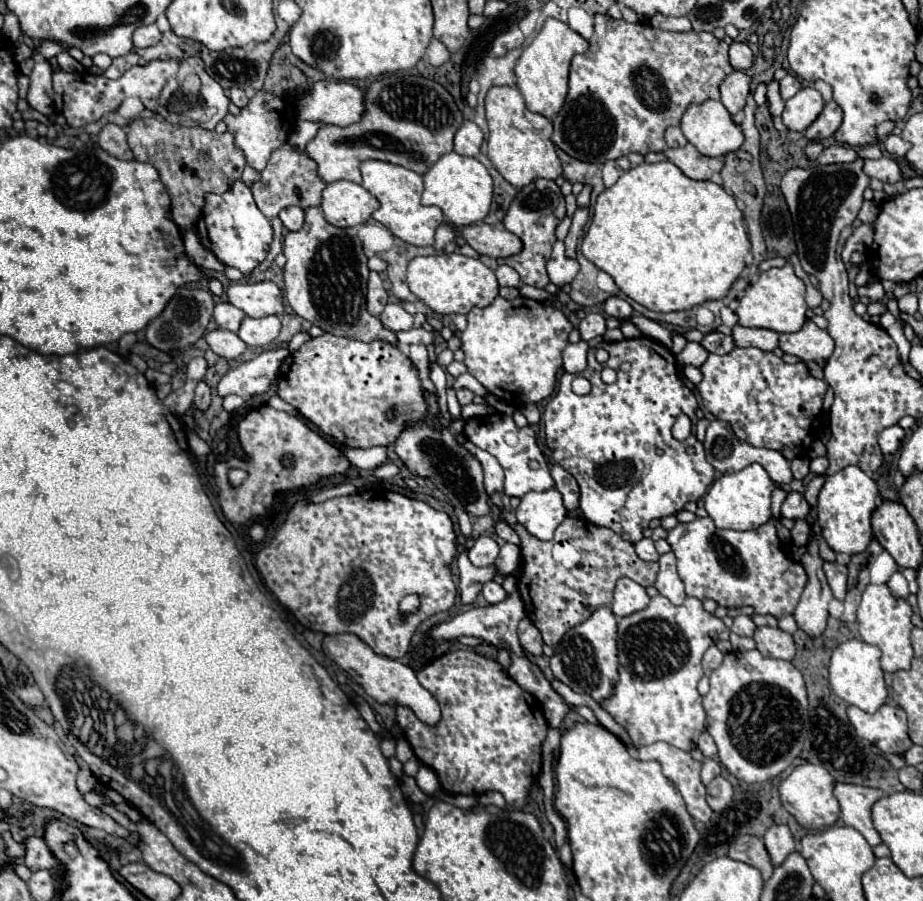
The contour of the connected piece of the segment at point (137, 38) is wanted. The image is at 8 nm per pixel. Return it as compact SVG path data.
M143 25L139 29L135 29L133 33L133 45L135 47L151 47L155 43L161 41L161 31L157 29L157 25Z

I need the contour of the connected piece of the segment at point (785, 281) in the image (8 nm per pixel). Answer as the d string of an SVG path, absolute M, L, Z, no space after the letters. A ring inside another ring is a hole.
M791 263L779 269L769 269L759 275L755 283L745 289L745 295L739 299L737 317L743 327L771 329L777 333L795 333L807 321L807 303L805 303L805 285L795 277Z

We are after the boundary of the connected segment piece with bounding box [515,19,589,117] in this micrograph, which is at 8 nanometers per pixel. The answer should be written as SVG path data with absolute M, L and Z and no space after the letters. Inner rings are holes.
M547 19L539 35L533 39L529 47L525 47L523 55L519 57L515 65L517 75L517 87L525 97L527 109L533 113L539 113L543 117L553 117L559 113L561 105L567 97L567 85L569 85L569 67L571 59L577 53L585 53L589 49L589 43L575 33L567 23L559 19Z

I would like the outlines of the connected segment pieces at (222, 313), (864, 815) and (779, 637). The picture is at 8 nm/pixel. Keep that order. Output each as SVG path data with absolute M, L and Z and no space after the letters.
M217 303L213 317L221 329L235 333L235 331L239 331L239 325L245 319L245 313L231 303Z
M835 785L835 797L841 805L841 819L847 827L857 829L871 847L881 843L871 821L871 807L883 797L881 789L865 789L859 785Z
M757 627L753 639L757 643L757 651L763 657L785 659L785 661L791 661L795 657L793 637L777 627L775 629L773 627Z

